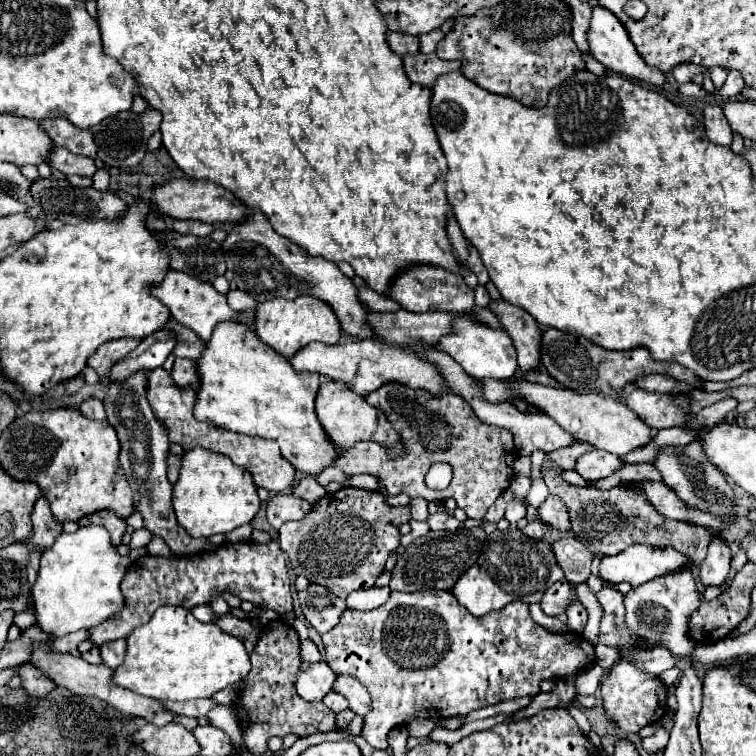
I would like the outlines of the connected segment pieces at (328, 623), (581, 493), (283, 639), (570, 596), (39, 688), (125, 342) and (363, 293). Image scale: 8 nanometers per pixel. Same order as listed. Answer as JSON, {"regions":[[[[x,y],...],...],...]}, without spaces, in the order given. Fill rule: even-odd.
{"regions":[[[[311,583],[305,591],[299,593],[299,603],[305,619],[319,631],[327,633],[331,627],[337,625],[341,613],[345,611],[345,601],[327,593],[321,585]]],[[[543,469],[543,479],[549,487],[549,493],[565,501],[571,517],[571,529],[575,531],[575,535],[591,543],[591,549],[595,553],[617,555],[631,543],[645,543],[653,547],[673,547],[679,553],[691,557],[693,565],[701,565],[705,561],[707,545],[711,541],[711,531],[693,523],[675,521],[659,515],[641,493],[627,489],[625,485],[607,491],[595,487],[585,487],[585,489],[573,487],[567,485],[567,481],[563,481],[561,473],[555,469]]],[[[281,619],[265,625],[255,645],[255,651],[251,653],[251,671],[245,679],[247,687],[235,703],[245,745],[255,755],[263,755],[267,751],[267,739],[273,735],[283,737],[287,733],[297,733],[299,737],[307,737],[313,733],[337,729],[335,713],[331,709],[327,709],[321,701],[307,703],[295,693],[295,677],[299,673],[299,665],[299,635],[295,633],[295,629]]],[[[557,581],[547,589],[547,593],[541,599],[541,609],[545,615],[557,617],[567,611],[567,607],[577,599],[577,593],[573,591],[573,585],[569,581]]],[[[25,663],[19,667],[19,677],[23,679],[23,687],[29,695],[43,697],[55,689],[55,681],[45,677],[43,671],[35,669],[35,665],[31,665],[31,663]]],[[[115,339],[115,341],[107,341],[103,343],[89,359],[87,359],[87,367],[95,369],[95,373],[101,379],[107,379],[107,373],[111,371],[111,365],[115,365],[115,361],[121,361],[123,357],[127,357],[127,353],[131,353],[137,345],[141,343],[141,339]]],[[[361,287],[359,289],[359,299],[371,309],[371,311],[379,311],[379,313],[395,313],[395,311],[399,311],[399,303],[397,301],[391,301],[391,297],[387,297],[387,295],[379,295],[379,293],[375,293],[373,289],[369,289],[369,287]]]]}

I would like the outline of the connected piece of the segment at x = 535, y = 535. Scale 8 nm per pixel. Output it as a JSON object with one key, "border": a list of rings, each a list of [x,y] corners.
{"border":[[[535,519],[535,521],[531,521],[531,523],[523,529],[523,533],[525,533],[527,537],[531,537],[531,539],[541,539],[543,533],[545,533],[545,529],[547,529],[547,525],[545,525],[543,521]]]}

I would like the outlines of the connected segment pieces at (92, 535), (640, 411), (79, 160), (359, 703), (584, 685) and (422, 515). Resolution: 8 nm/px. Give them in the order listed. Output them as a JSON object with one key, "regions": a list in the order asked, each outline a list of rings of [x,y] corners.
{"regions":[[[[85,525],[75,533],[61,533],[55,543],[43,551],[39,575],[33,585],[37,625],[53,637],[61,637],[113,617],[123,609],[121,581],[129,565],[131,559],[117,553],[103,525]]],[[[635,389],[627,397],[627,407],[633,409],[655,431],[665,427],[679,427],[689,415],[689,411],[681,411],[679,407],[675,407],[667,395],[647,393],[643,389]]],[[[53,147],[49,157],[47,157],[47,165],[51,169],[57,169],[65,175],[83,175],[83,177],[93,177],[95,173],[95,161],[91,157],[83,157],[83,155],[75,155],[69,149],[63,147]]],[[[339,675],[335,685],[335,691],[339,691],[347,701],[349,701],[349,709],[355,711],[357,715],[367,715],[371,709],[371,699],[367,689],[351,675]]],[[[598,664],[583,669],[575,681],[576,693],[578,695],[591,694],[595,692],[604,679],[604,675],[608,675],[609,671],[604,670]]],[[[411,499],[411,517],[415,521],[427,521],[429,511],[427,511],[427,501],[425,499]]]]}

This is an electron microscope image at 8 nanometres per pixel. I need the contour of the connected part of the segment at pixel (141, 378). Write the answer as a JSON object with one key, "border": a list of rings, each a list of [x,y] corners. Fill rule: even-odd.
{"border":[[[139,371],[133,373],[127,381],[111,383],[107,385],[107,395],[103,399],[107,421],[115,427],[119,441],[121,441],[121,455],[119,463],[121,469],[127,473],[129,485],[133,489],[133,499],[137,511],[145,519],[145,527],[163,537],[169,549],[175,555],[191,555],[205,551],[209,545],[209,539],[205,537],[193,537],[189,533],[183,533],[183,527],[177,525],[173,507],[171,507],[171,485],[167,481],[167,455],[169,455],[169,439],[167,439],[167,427],[155,417],[155,413],[149,407],[147,401],[147,373]]]}

